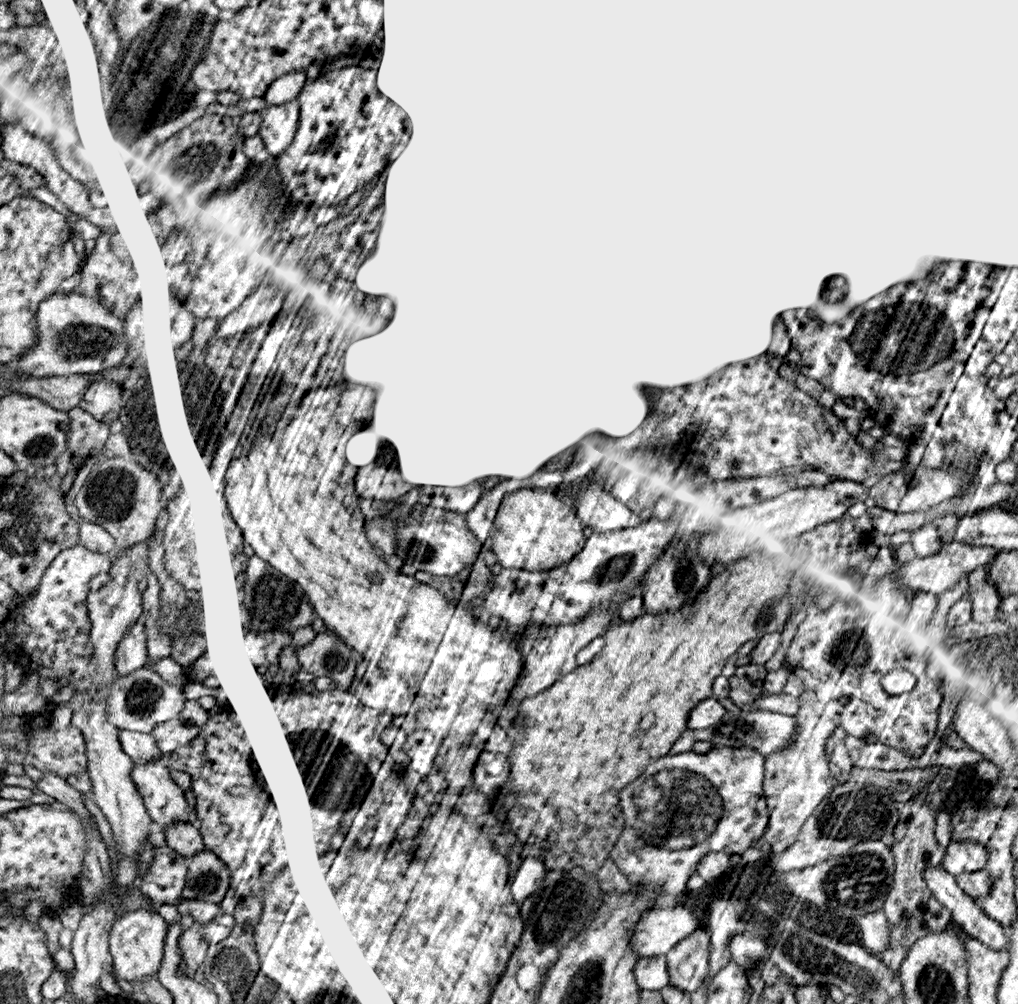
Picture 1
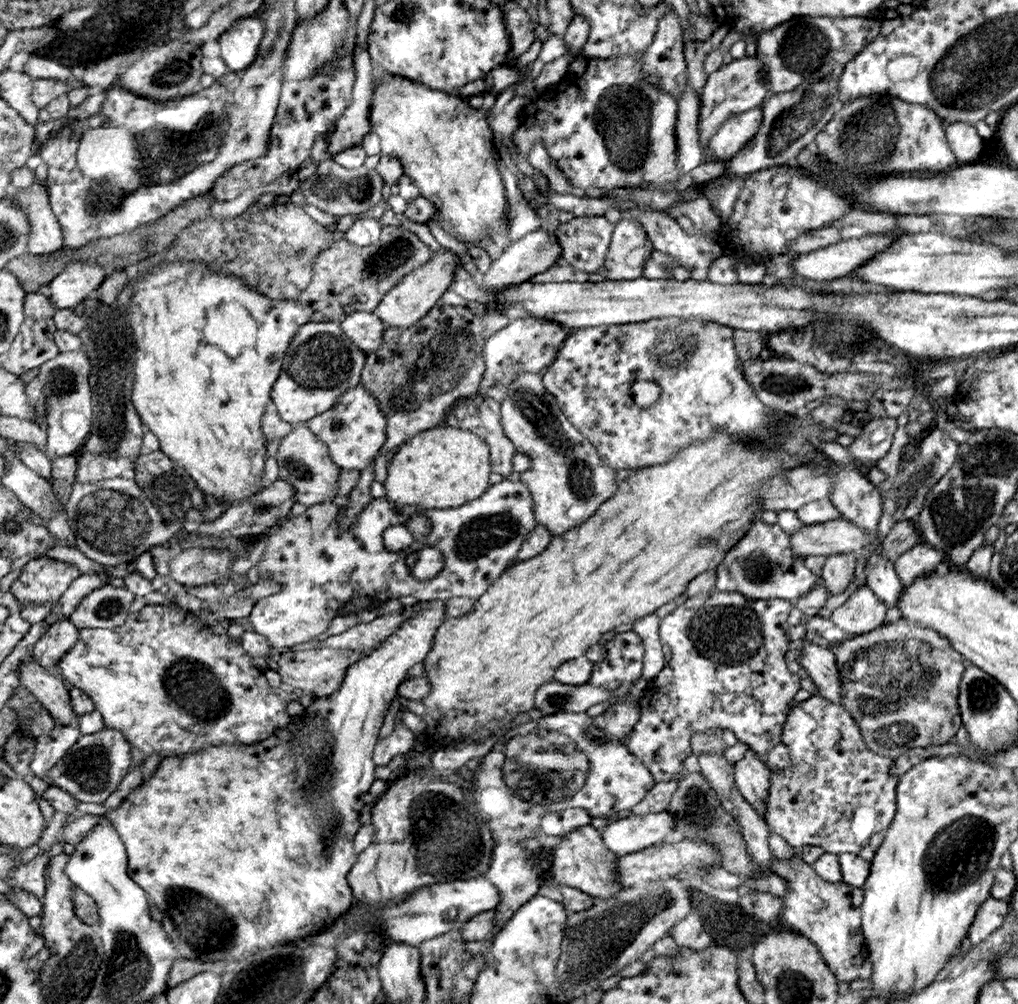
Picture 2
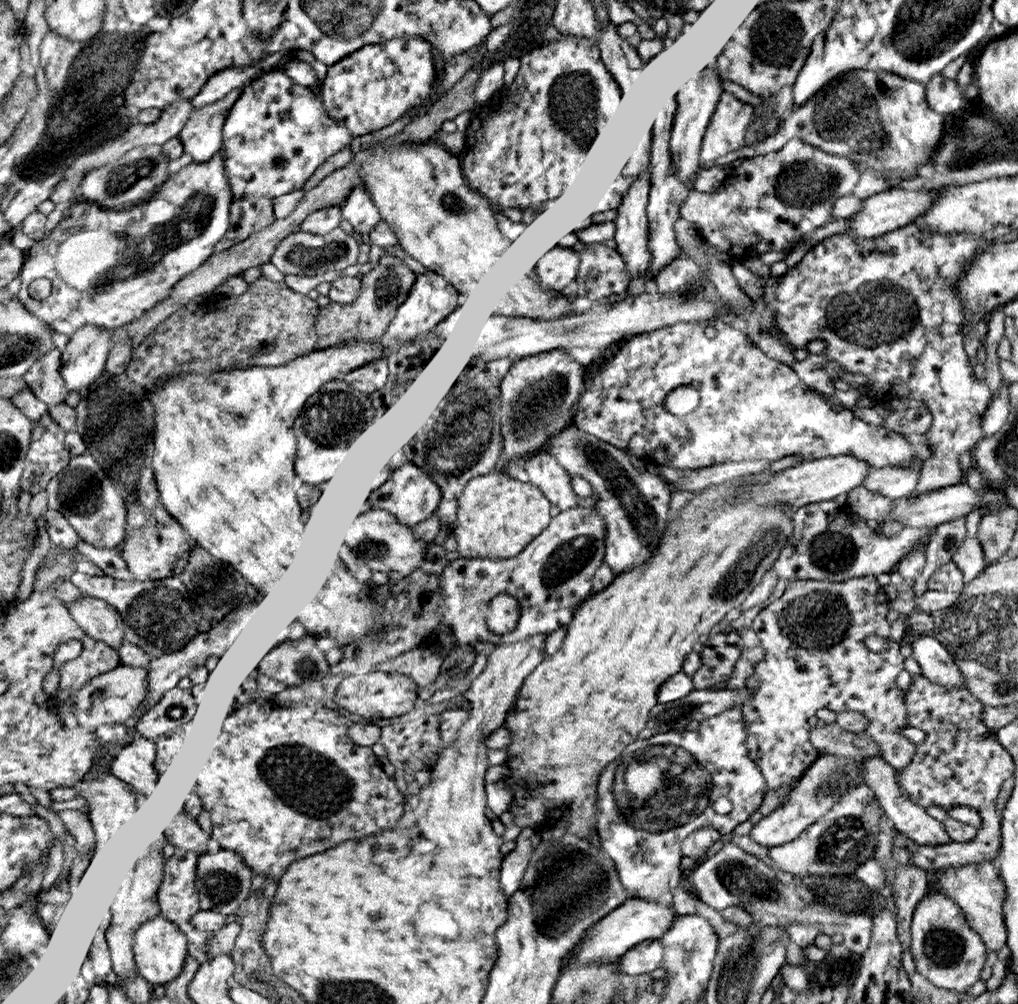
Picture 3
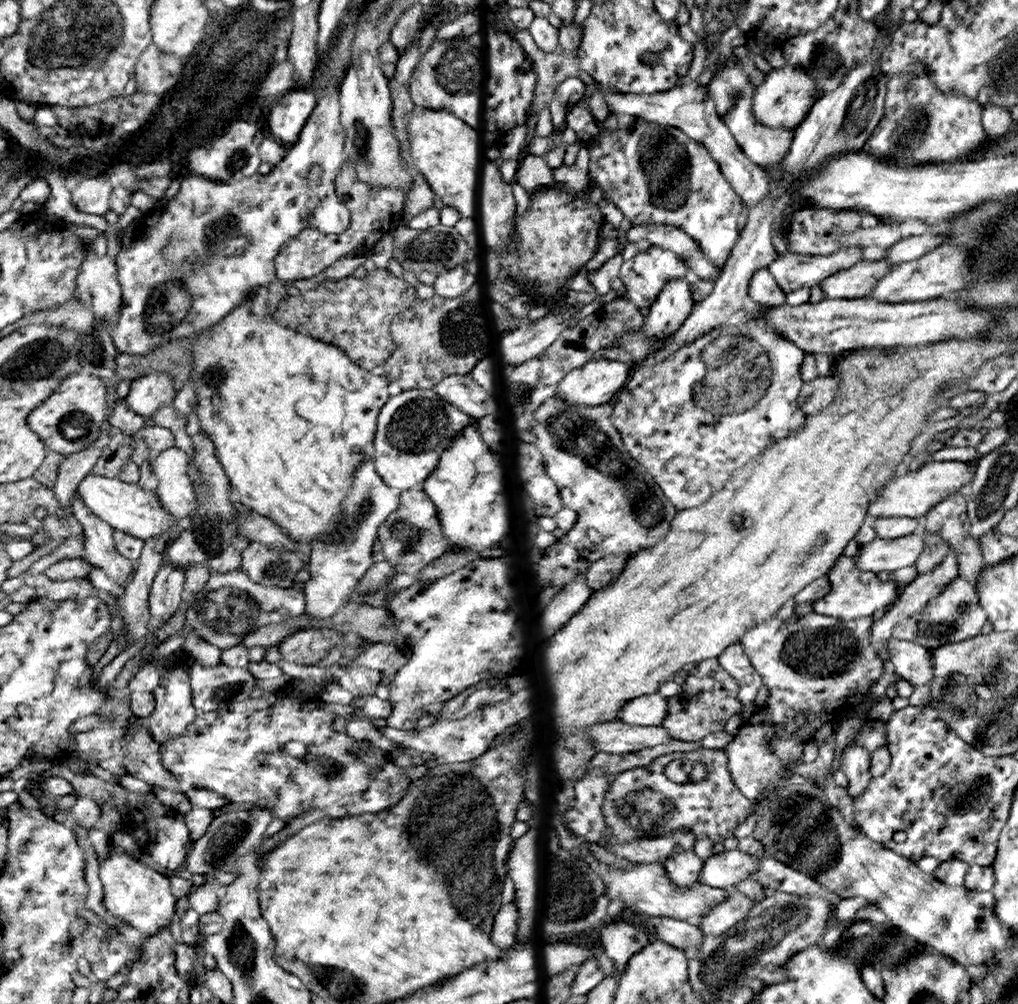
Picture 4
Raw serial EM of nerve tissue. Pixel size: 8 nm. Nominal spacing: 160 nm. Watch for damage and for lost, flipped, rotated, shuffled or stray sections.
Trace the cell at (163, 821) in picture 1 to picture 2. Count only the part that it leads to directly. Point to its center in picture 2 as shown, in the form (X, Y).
(61, 638)

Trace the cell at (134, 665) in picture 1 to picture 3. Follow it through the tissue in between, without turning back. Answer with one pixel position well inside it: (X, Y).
(103, 623)

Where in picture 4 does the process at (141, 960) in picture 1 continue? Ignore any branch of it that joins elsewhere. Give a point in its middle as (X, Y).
(140, 895)

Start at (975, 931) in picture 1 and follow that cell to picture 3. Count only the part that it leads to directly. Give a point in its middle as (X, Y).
(913, 820)

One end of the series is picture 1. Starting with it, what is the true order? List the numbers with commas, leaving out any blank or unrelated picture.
1, 3, 2, 4

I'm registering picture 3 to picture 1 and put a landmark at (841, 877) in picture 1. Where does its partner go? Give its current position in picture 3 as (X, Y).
(831, 839)

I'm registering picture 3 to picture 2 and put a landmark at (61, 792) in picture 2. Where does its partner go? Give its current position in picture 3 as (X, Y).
(197, 908)

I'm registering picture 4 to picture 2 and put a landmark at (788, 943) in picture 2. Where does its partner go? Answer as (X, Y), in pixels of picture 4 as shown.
(909, 955)

